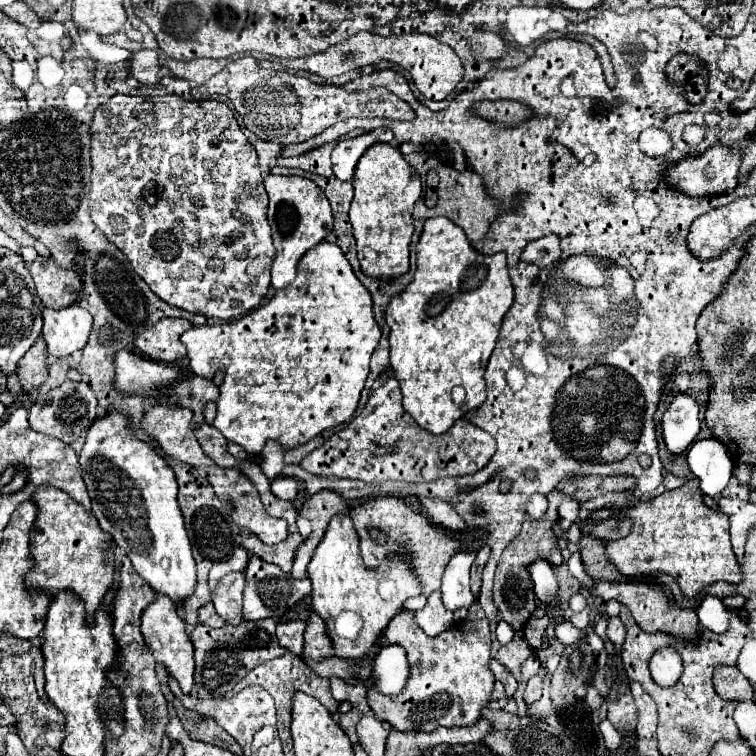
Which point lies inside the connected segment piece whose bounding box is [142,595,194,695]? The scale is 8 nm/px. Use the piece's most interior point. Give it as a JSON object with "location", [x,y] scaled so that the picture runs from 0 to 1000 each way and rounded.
{"location":[218,839]}

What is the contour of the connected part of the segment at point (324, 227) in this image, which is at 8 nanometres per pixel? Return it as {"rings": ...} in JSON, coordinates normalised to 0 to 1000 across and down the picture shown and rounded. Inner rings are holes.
{"rings":[[[352,231],[349,247],[354,255],[354,292],[360,300],[365,343],[360,348],[360,380],[376,382],[392,366],[392,351],[397,340],[429,319],[429,313],[442,300],[442,287],[431,258],[423,253],[418,242],[399,234],[376,234],[376,231]]]}

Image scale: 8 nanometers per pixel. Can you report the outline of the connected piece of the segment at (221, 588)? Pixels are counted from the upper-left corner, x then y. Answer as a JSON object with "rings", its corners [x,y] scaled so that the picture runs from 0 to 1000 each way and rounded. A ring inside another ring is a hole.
{"rings":[[[307,755],[288,771],[286,782],[280,784],[280,798],[299,824],[312,827],[320,821],[323,774],[323,755]]]}

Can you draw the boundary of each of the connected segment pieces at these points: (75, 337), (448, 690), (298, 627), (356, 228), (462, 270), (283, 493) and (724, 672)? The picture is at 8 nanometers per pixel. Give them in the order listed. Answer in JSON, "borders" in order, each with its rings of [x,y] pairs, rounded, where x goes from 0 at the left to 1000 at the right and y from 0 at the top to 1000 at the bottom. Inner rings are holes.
{"borders":[[[[103,401],[85,409],[58,409],[58,448],[63,467],[71,472],[90,472],[111,462],[122,435],[122,417]]],[[[534,806],[526,811],[505,835],[503,853],[529,853],[537,861],[542,893],[537,901],[537,909],[526,919],[505,919],[495,906],[487,909],[487,933],[495,940],[495,946],[503,954],[513,954],[526,967],[574,967],[577,962],[619,962],[635,951],[638,938],[646,930],[646,922],[653,909],[653,893],[646,882],[648,877],[648,832],[646,819],[616,819],[608,824],[601,824],[593,835],[582,837],[579,843],[566,843],[553,824],[548,821],[548,808]]],[[[373,821],[365,829],[365,843],[376,858],[397,866],[402,856],[402,832],[405,821]]],[[[513,189],[492,192],[474,213],[468,226],[468,263],[463,271],[463,295],[471,316],[479,358],[497,369],[521,369],[540,358],[540,324],[548,308],[545,276],[558,258],[553,226]]],[[[571,287],[571,290],[563,290],[561,295],[561,303],[558,303],[558,311],[553,316],[553,324],[550,324],[550,361],[548,361],[548,369],[542,372],[542,377],[526,388],[524,393],[516,396],[511,411],[508,411],[508,419],[511,419],[511,427],[516,433],[516,485],[521,491],[521,499],[526,501],[529,507],[529,515],[532,515],[532,536],[534,536],[534,544],[563,570],[574,573],[574,575],[582,575],[582,573],[590,573],[603,554],[614,552],[619,544],[624,541],[632,541],[640,530],[643,530],[643,509],[640,509],[640,491],[643,491],[643,480],[653,464],[653,456],[656,456],[656,448],[659,448],[659,438],[661,438],[661,430],[664,430],[664,422],[669,417],[669,411],[675,409],[680,398],[680,380],[677,380],[677,372],[675,372],[675,364],[672,364],[672,353],[669,353],[669,337],[667,335],[656,335],[656,337],[640,337],[640,335],[632,335],[622,321],[619,316],[614,313],[614,306],[608,306],[608,300],[603,300],[595,290],[587,290],[587,287]],[[608,509],[616,515],[616,528],[603,536],[598,530],[598,515]]],[[[365,631],[360,636],[360,652],[370,660],[392,660],[394,655],[394,642],[392,642],[392,634],[386,631]]],[[[947,882],[942,901],[944,901],[947,917],[955,925],[984,927],[984,925],[995,925],[997,919],[997,909],[976,888],[976,882]]]]}

